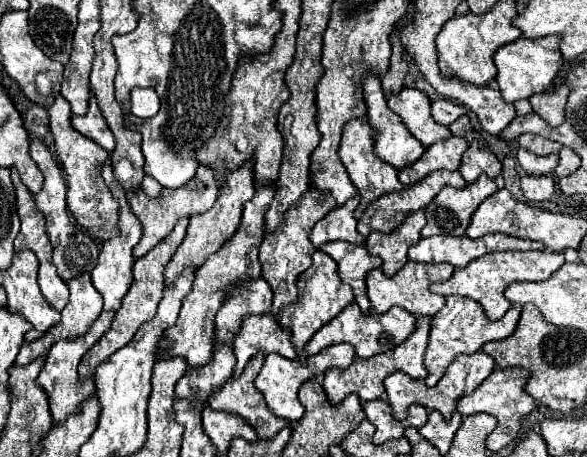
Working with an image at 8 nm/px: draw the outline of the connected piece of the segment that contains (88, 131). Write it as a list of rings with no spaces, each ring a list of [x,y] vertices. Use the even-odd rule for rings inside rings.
[[[91,95],[91,101],[89,101],[89,111],[87,111],[83,117],[73,115],[71,119],[75,121],[75,129],[77,129],[81,135],[93,139],[93,141],[99,143],[103,149],[113,151],[113,147],[115,147],[113,133],[111,133],[111,129],[107,127],[107,123],[105,123],[105,119],[103,119],[103,115],[101,115],[101,111],[99,111],[99,105],[97,105],[97,101],[95,101],[93,95]]]

